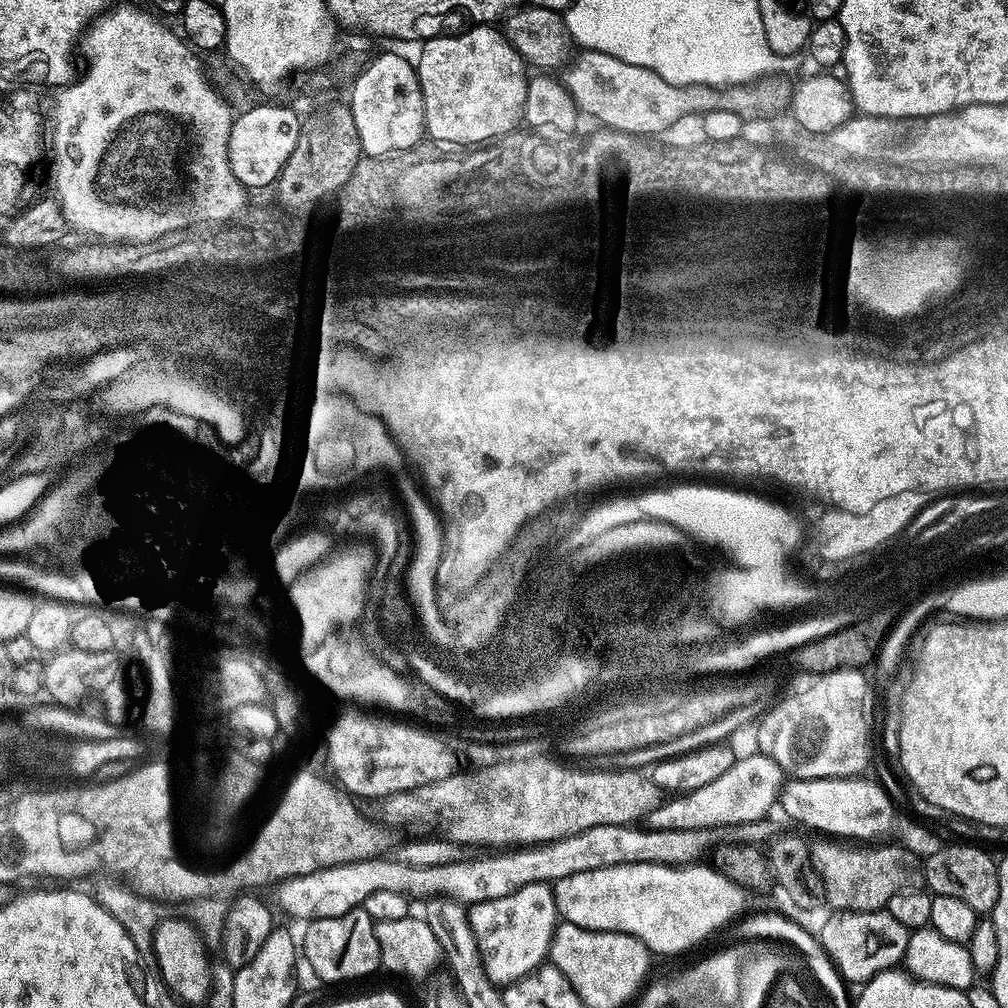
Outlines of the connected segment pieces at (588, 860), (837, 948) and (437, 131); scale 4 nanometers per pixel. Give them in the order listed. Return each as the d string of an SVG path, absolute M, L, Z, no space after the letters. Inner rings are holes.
M627 824L596 825L582 830L576 836L564 837L561 840L554 840L552 843L526 846L521 850L502 850L497 853L498 856L477 855L471 860L450 862L446 866L410 866L398 858L392 858L392 860L377 858L353 864L339 864L333 868L323 868L305 876L296 876L292 880L280 881L275 889L275 892L277 891L276 900L294 919L304 920L303 922L322 918L338 918L342 914L351 912L354 908L361 907L364 900L370 898L370 894L374 894L377 890L390 890L394 894L402 894L412 902L443 898L455 900L461 906L471 906L494 898L506 898L506 894L514 894L518 890L522 890L522 886L548 884L579 872L592 872L602 867L614 867L619 864L671 864L676 866L689 859L688 852L684 848L696 848L699 844L708 848L715 842L715 835L717 833L711 828L704 828L700 831L690 829L682 833L678 830L652 830L644 826Z
M886 910L878 912L837 912L821 926L818 939L826 955L845 981L863 985L879 972L895 969L903 961L910 930Z
M472 26L465 32L460 32L457 36L436 36L423 41L424 49L420 52L420 64L415 65L416 73L420 79L420 89L424 99L424 131L429 137L433 136L436 140L449 140L448 144L452 146L480 146L485 142L491 142L495 138L512 132L518 128L521 121L524 120L524 103L526 102L526 90L528 89L529 73L526 71L526 65L520 55L514 50L514 46L508 40L503 31L500 32L496 26Z

